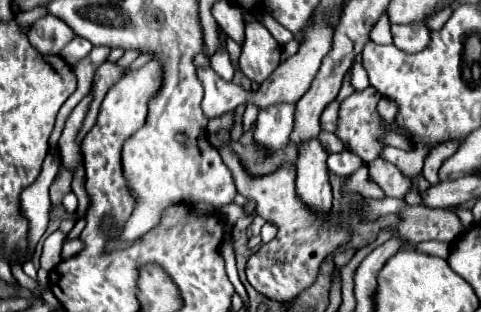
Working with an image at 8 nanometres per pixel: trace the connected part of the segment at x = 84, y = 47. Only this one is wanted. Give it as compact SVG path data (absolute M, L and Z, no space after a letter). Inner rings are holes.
M74 37L62 51L60 51L60 57L64 61L68 61L68 65L74 65L76 61L80 61L82 57L86 57L92 49L92 43L86 41L86 39L80 39L80 37Z

